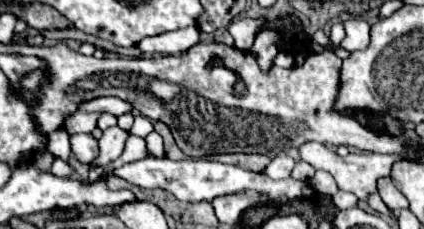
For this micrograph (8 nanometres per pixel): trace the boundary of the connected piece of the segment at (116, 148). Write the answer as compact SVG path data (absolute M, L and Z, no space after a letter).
M109 127L107 131L103 131L103 137L99 139L99 155L89 163L89 169L105 167L111 161L115 161L121 155L127 137L129 133L119 127Z

